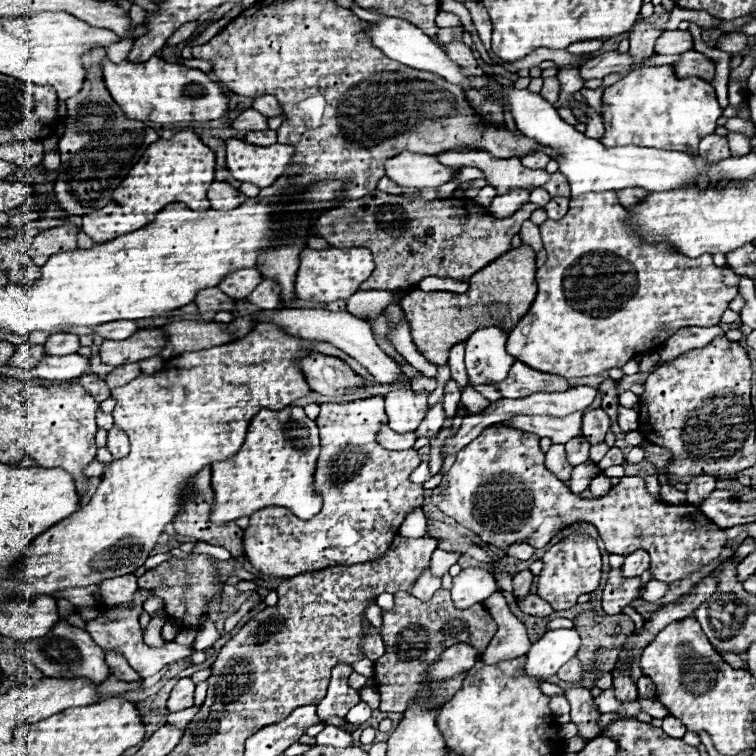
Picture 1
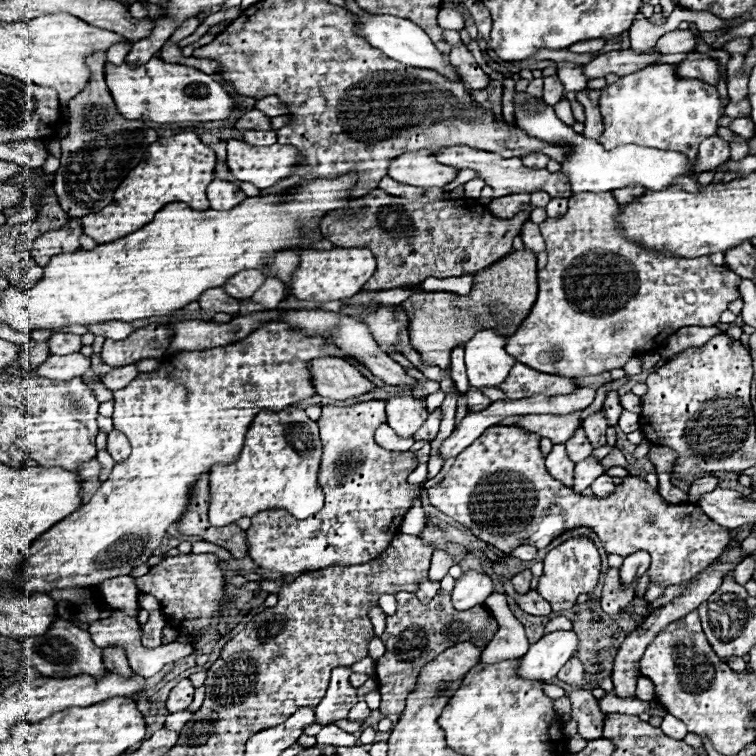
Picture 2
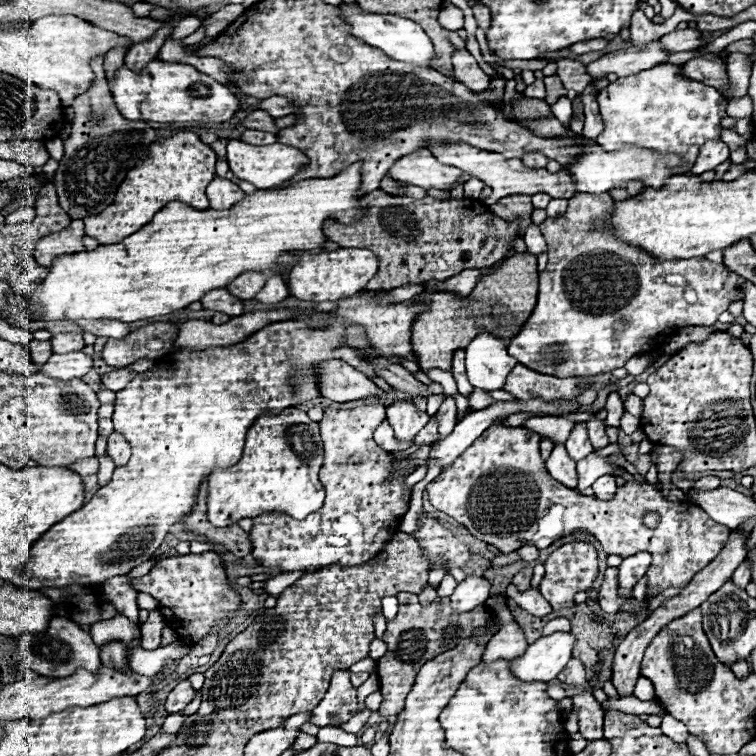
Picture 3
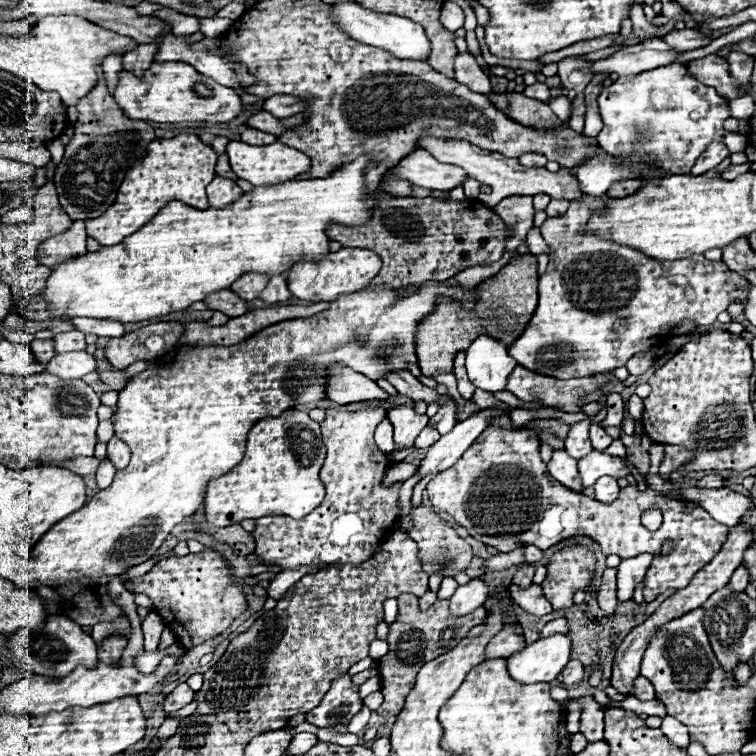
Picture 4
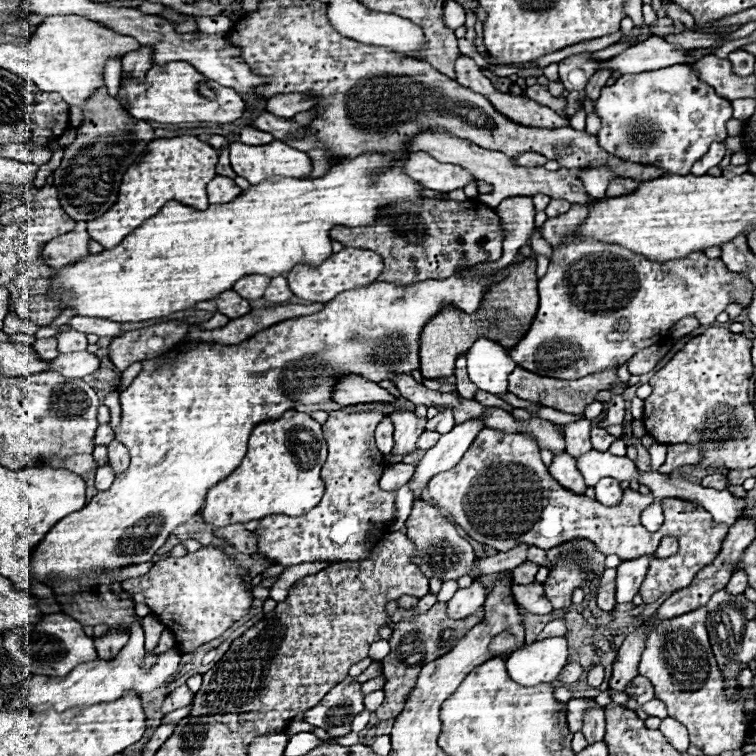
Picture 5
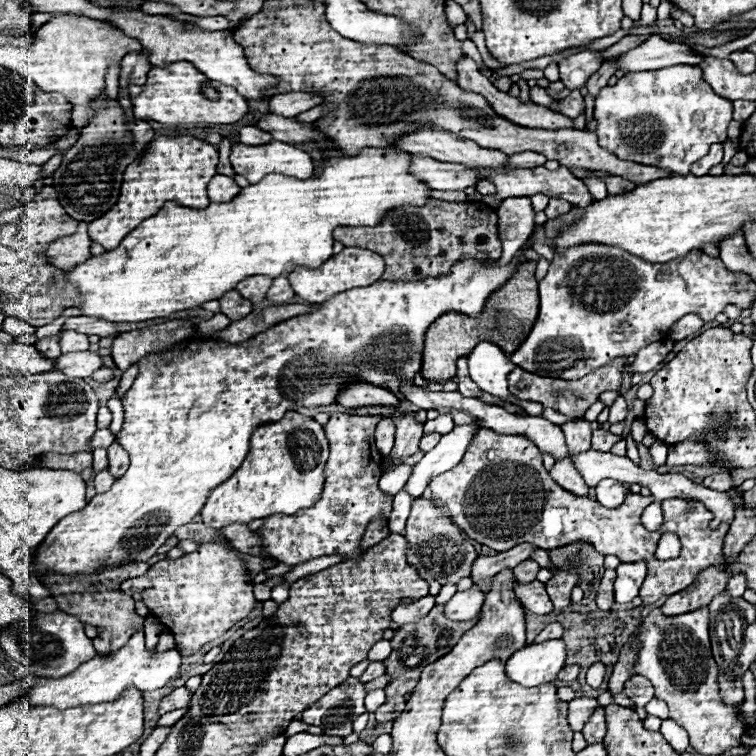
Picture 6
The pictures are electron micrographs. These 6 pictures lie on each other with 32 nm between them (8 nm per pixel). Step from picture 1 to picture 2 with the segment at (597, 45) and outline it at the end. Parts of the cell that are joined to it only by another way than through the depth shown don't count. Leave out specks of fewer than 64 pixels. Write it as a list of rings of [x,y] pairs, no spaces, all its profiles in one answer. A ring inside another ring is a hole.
[[[598,38],[598,40],[584,40],[584,42],[572,44],[568,50],[574,52],[574,54],[586,54],[586,52],[598,52],[598,50],[602,50],[604,44],[606,44],[604,38]]]

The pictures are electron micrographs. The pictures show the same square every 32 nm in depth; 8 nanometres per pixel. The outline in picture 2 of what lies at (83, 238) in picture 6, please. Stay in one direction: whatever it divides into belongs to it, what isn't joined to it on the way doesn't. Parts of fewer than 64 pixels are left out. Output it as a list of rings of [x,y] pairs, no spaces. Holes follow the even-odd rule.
[[[72,220],[68,226],[46,232],[40,238],[34,240],[32,256],[38,266],[46,266],[50,262],[50,256],[62,254],[62,252],[78,252],[80,248],[80,236],[82,236],[82,224]]]

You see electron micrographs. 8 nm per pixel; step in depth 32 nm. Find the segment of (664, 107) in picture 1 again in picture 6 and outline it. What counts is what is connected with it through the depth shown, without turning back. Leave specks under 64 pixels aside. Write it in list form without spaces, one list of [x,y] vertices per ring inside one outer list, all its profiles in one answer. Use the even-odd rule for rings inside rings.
[[[676,64],[674,68],[660,68],[654,72],[628,72],[624,78],[620,78],[614,86],[604,86],[598,96],[596,96],[596,106],[594,106],[594,118],[598,122],[596,134],[600,134],[600,146],[608,148],[622,160],[632,160],[638,164],[646,166],[656,166],[656,168],[670,168],[674,174],[688,174],[690,164],[694,164],[698,158],[706,156],[710,144],[716,142],[726,142],[726,130],[732,120],[732,100],[726,100],[702,80],[702,70],[694,66],[684,66]],[[636,118],[650,118],[660,124],[662,132],[658,134],[658,142],[654,144],[650,152],[640,152],[632,144],[628,144],[628,138],[622,134],[626,124],[636,120]]]

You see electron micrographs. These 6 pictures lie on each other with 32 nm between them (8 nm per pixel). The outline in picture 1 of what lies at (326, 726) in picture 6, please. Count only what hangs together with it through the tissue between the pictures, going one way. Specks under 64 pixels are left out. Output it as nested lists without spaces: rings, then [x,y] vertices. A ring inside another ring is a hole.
[[[338,664],[332,668],[332,680],[328,686],[328,694],[318,704],[318,718],[324,724],[328,718],[346,718],[348,710],[360,702],[360,696],[354,688],[348,686],[348,676],[352,666]]]

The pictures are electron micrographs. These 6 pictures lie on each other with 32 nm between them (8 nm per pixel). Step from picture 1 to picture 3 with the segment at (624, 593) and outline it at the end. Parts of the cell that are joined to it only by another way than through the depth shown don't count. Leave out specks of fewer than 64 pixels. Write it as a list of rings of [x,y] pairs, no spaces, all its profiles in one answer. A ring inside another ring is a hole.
[[[608,568],[604,572],[604,580],[602,580],[602,588],[600,588],[600,594],[598,594],[598,602],[600,602],[600,608],[608,614],[616,614],[618,608],[626,602],[624,598],[618,596],[618,570],[616,568]]]

